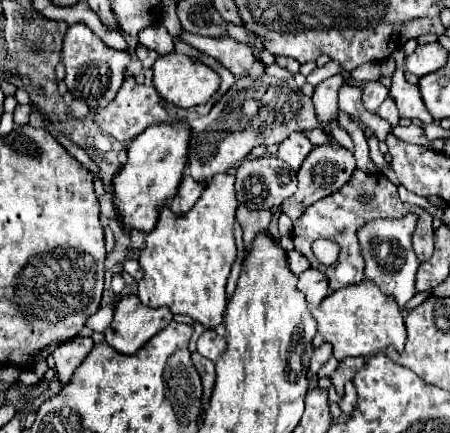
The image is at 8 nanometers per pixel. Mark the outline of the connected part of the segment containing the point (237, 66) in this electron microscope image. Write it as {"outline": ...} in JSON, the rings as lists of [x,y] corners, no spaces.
{"outline":[[[182,30],[178,40],[194,46],[202,54],[212,56],[224,68],[228,68],[236,78],[242,78],[242,76],[260,78],[264,74],[264,64],[254,58],[252,48],[242,42],[236,42],[234,38],[226,36],[226,38],[214,40],[214,38],[204,38],[204,36],[190,36],[190,32]]]}

